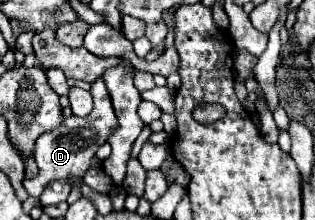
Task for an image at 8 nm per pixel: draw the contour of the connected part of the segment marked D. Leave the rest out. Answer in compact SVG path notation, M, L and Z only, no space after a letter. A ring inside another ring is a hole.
M102 79L92 83L90 93L94 95L92 115L88 115L88 117L70 115L60 123L60 127L38 137L38 141L34 145L34 159L38 165L38 173L36 173L36 177L24 179L24 183L22 183L24 189L28 191L28 195L40 197L44 187L52 179L64 179L64 177L66 179L82 179L84 173L92 167L92 157L94 157L96 149L102 143L106 143L108 133L112 133L110 129L116 127L116 115L112 113L112 103L108 101L108 91L106 91L106 85Z

